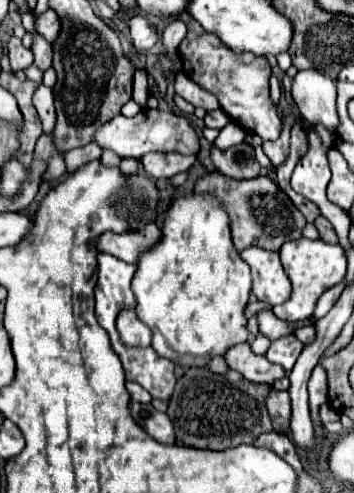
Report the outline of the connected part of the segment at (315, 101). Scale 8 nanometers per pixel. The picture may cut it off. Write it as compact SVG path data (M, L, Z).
M306 69L298 71L292 83L292 97L302 119L310 125L324 125L336 135L338 115L336 115L336 79L322 71Z

